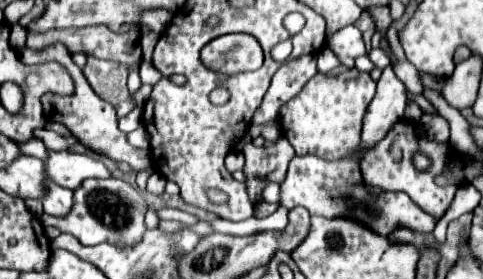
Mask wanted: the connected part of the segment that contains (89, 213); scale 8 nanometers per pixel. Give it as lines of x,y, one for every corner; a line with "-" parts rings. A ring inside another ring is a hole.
86,179
80,183
78,189
74,189
74,203
68,215
54,217
54,215
42,215
42,225
52,225
60,229
62,233
74,235
82,245
98,245
98,243
116,243
116,245
134,245
138,241
146,227
144,227
144,215
146,215
146,199
140,191
132,189
128,183
118,179

